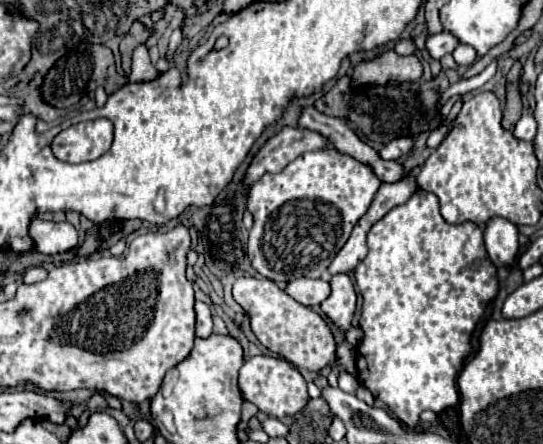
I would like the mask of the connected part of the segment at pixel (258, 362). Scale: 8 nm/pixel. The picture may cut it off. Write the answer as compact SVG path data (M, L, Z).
M258 355L258 357L252 357L252 359L244 361L244 365L240 369L238 385L240 385L242 397L246 401L254 403L260 411L264 411L266 415L276 417L276 419L296 415L300 409L306 407L306 403L310 399L308 391L306 391L306 381L298 373L298 369L290 367L288 361L278 359L278 357Z

